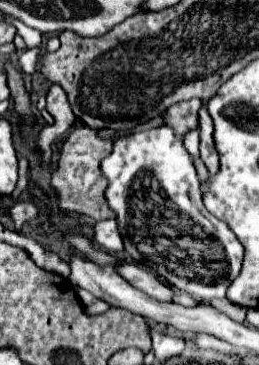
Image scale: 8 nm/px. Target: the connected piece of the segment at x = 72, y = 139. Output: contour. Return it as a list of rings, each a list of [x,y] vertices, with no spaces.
[[[75,126],[61,144],[59,166],[51,178],[53,188],[59,192],[59,210],[61,212],[77,212],[85,214],[93,220],[113,218],[111,208],[103,198],[103,190],[107,188],[107,180],[99,170],[99,162],[111,152],[111,140],[103,140],[89,126]]]

